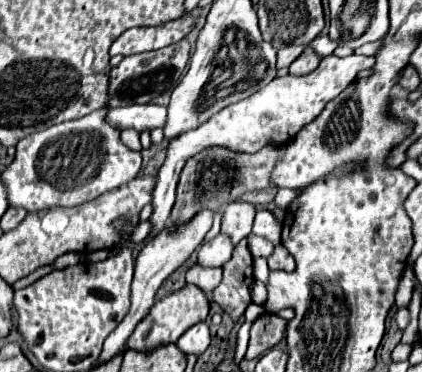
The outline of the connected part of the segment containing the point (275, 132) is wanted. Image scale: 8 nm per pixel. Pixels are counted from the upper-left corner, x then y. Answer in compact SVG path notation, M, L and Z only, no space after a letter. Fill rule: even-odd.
M328 55L322 59L320 67L314 69L314 73L306 73L302 77L294 77L294 75L276 77L254 95L218 111L218 115L210 117L206 123L202 123L202 127L186 131L176 141L170 141L168 157L166 157L166 163L160 167L158 185L154 189L154 199L152 199L154 213L150 217L150 223L154 227L150 237L144 243L148 243L158 231L166 227L166 221L170 217L170 211L176 199L176 185L178 185L180 171L192 155L210 147L226 147L226 149L234 149L236 153L256 153L264 145L272 145L272 143L278 147L286 147L290 139L294 139L302 131L302 127L306 127L310 121L314 121L322 113L328 101L340 95L350 85L350 81L356 79L358 71L372 69L372 65L374 65L374 57L350 55L340 59L336 55Z

